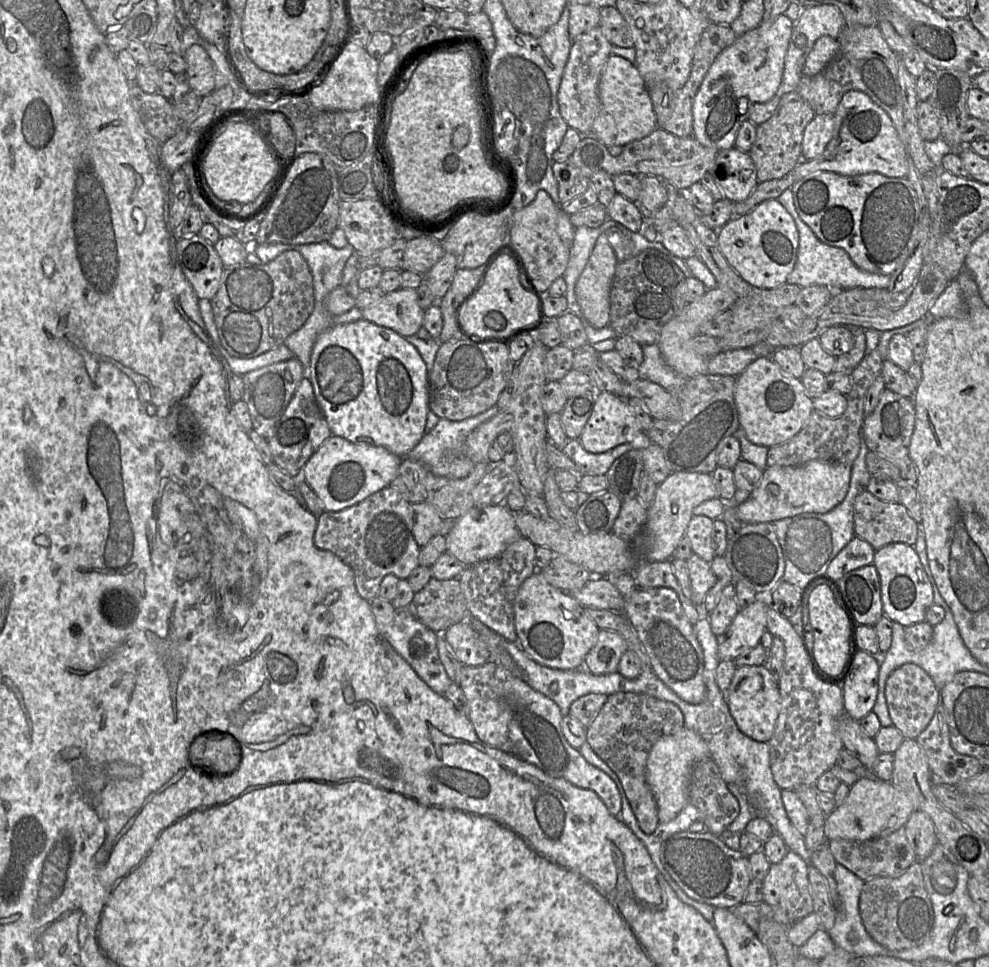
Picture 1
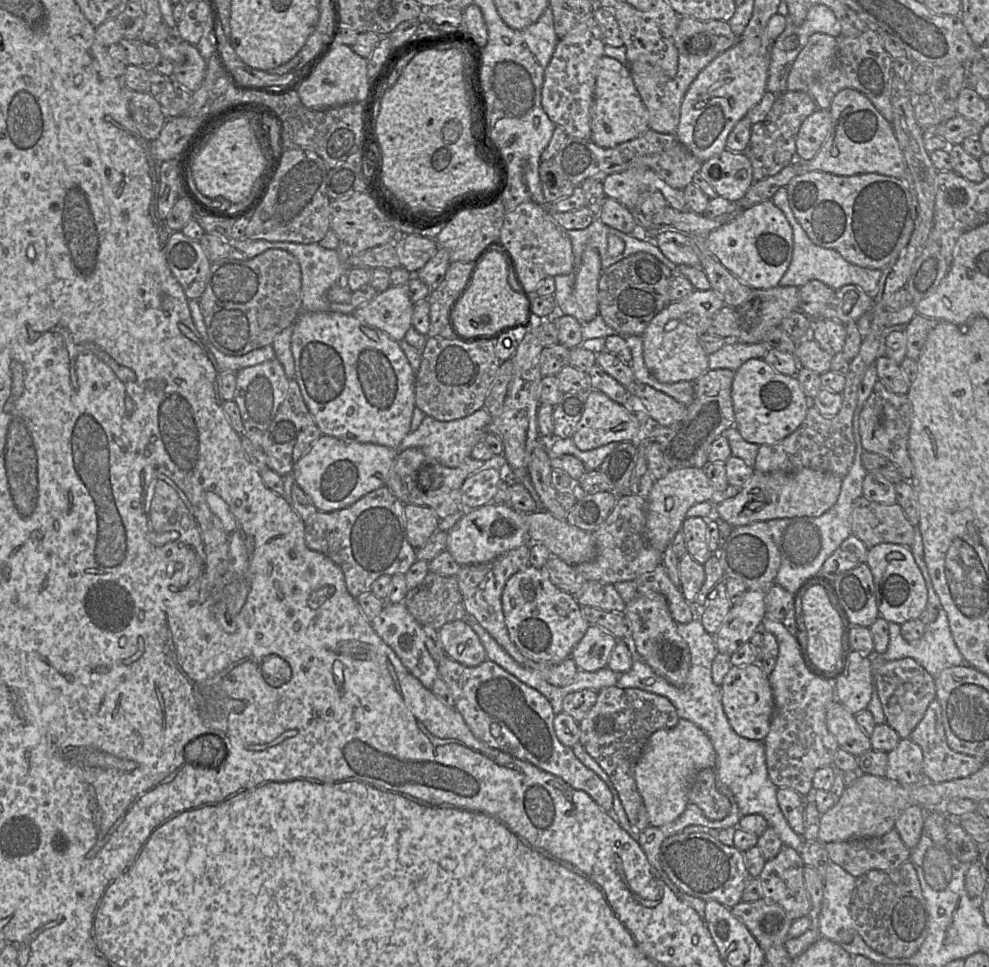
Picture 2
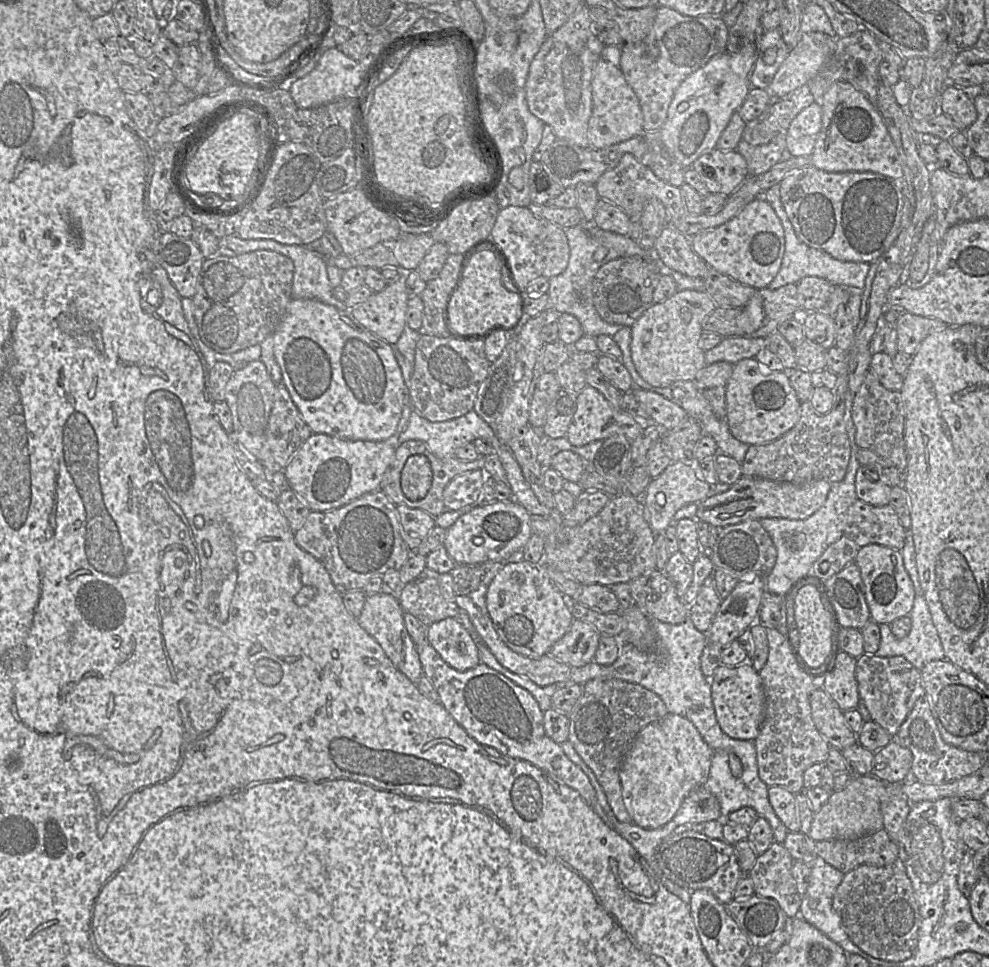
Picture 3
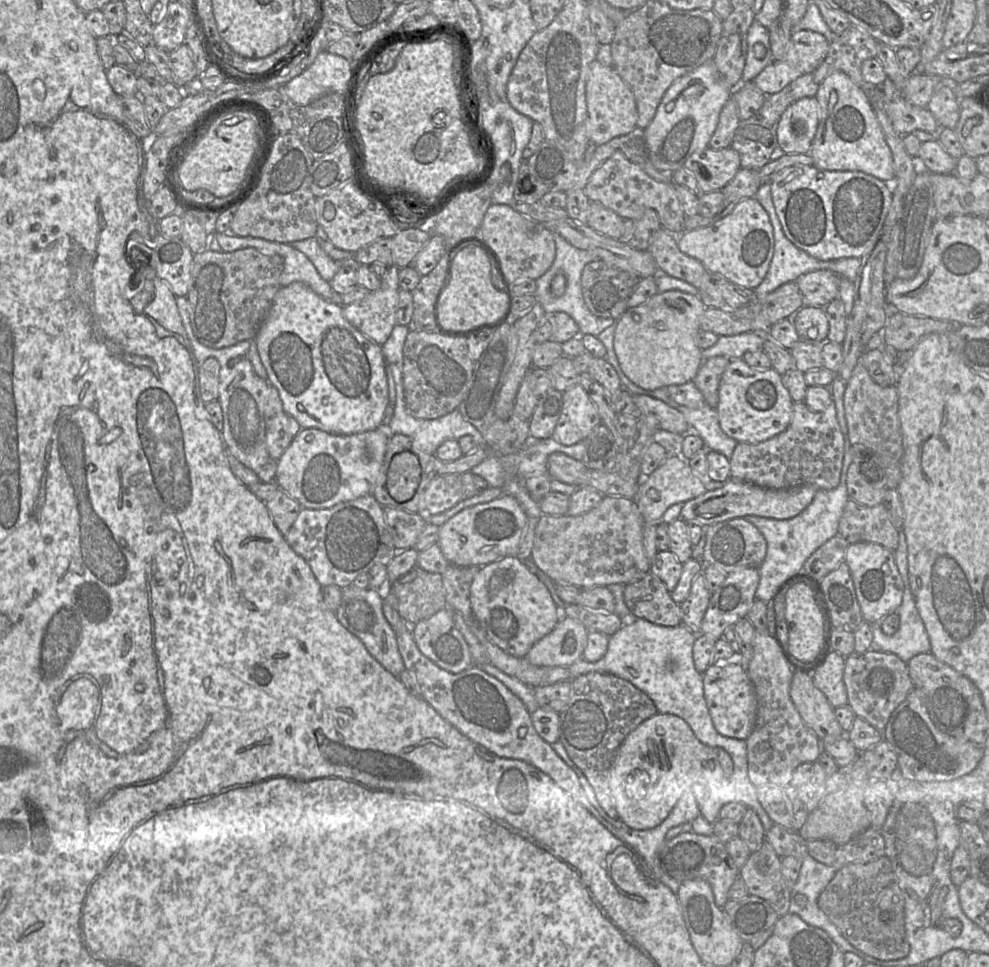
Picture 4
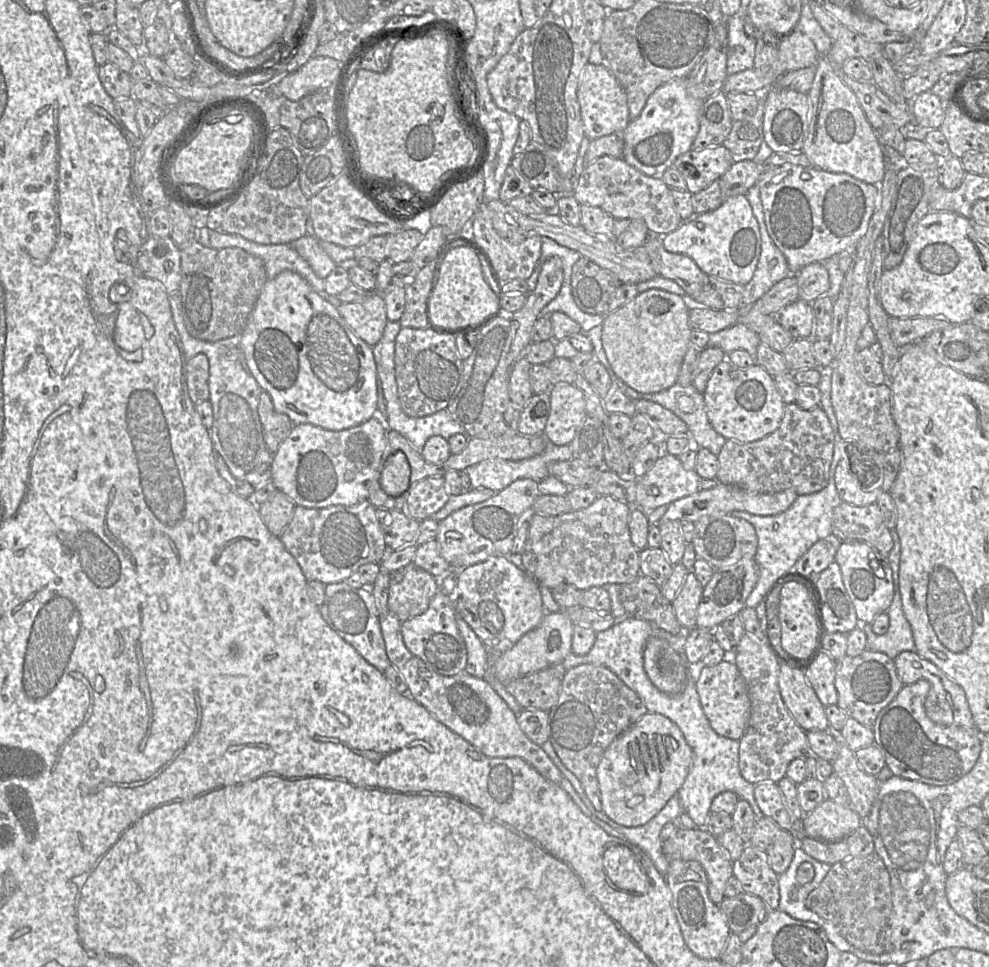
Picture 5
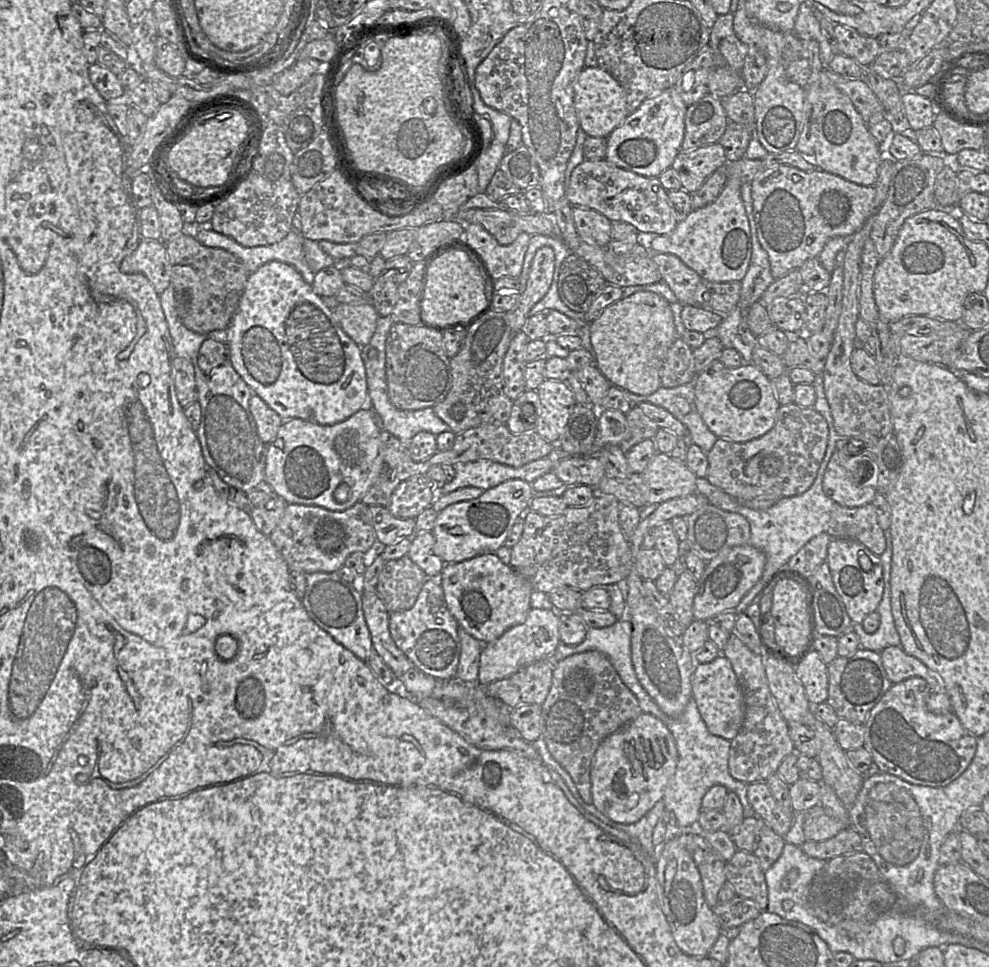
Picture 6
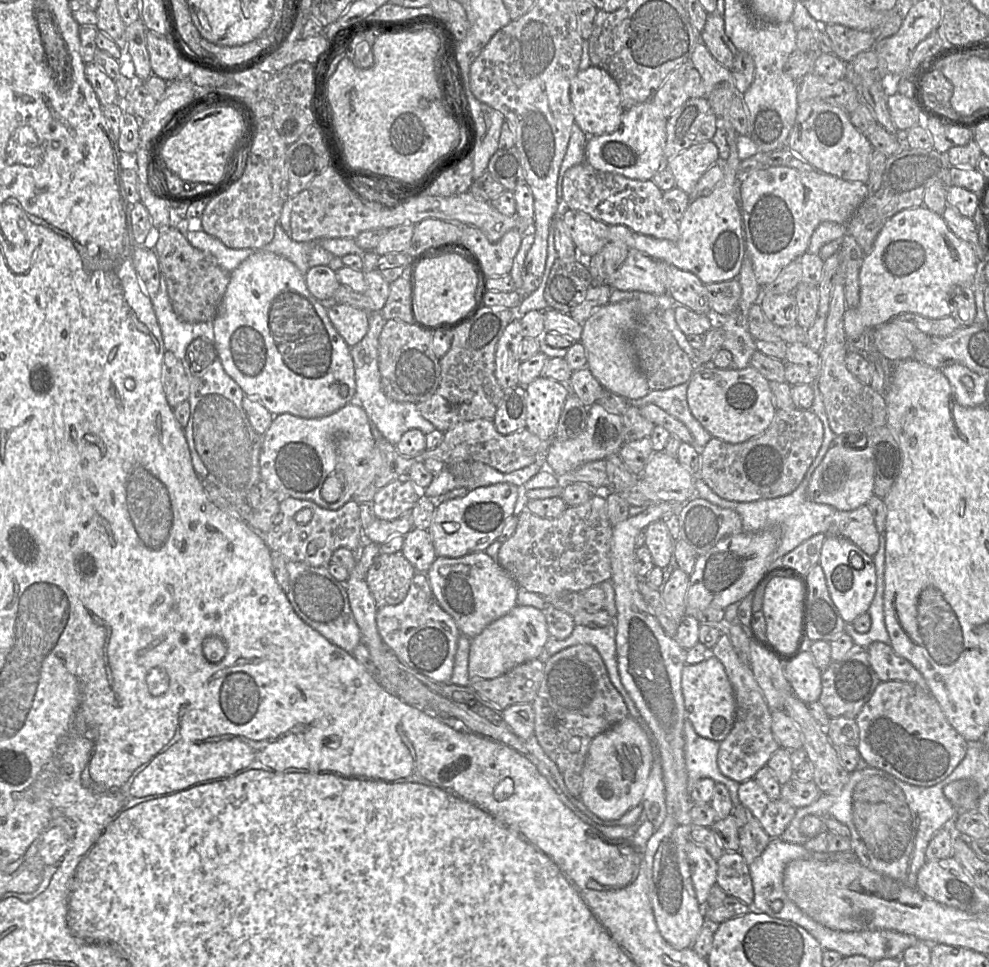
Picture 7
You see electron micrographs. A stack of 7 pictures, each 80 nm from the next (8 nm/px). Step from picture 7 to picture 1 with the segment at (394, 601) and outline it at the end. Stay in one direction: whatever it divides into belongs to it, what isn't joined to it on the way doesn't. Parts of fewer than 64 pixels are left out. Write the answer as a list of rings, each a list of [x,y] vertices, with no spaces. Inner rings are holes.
[[[432,577],[424,588],[415,592],[410,609],[423,625],[437,634],[442,634],[450,626],[468,621],[471,618],[466,598],[458,578],[439,580]]]

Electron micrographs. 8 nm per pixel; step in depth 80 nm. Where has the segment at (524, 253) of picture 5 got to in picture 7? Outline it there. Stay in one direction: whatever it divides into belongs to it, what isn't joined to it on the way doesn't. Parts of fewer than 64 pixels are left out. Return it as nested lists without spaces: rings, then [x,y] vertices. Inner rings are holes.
[[[465,224],[459,240],[478,256],[485,273],[491,277],[510,273],[523,235],[518,229],[513,229],[506,232],[499,241],[491,242],[480,229]]]

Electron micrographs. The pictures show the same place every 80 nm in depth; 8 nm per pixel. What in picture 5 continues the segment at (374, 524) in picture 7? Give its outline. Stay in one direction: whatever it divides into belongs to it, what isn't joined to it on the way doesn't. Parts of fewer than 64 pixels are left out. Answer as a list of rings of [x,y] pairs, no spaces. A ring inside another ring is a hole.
[[[376,508],[376,516],[389,551],[414,544],[419,532],[419,520],[410,518],[399,510],[387,508]]]

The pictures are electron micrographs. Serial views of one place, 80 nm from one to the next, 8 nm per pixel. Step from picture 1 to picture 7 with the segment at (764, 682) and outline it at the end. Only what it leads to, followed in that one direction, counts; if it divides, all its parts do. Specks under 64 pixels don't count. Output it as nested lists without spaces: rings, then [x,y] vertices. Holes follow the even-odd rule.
[[[710,654],[700,663],[685,665],[682,670],[682,692],[686,719],[692,723],[696,733],[710,740],[724,740],[734,725],[736,701],[722,662]]]

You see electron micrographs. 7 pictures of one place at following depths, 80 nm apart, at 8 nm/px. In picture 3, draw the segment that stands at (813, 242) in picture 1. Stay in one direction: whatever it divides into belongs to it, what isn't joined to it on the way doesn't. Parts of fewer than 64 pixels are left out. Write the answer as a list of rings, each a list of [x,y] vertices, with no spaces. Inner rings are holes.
[[[779,186],[770,188],[759,198],[764,199],[773,208],[782,224],[785,236],[785,253],[782,264],[779,272],[767,287],[768,289],[776,290],[788,284],[797,284],[805,277],[823,278],[835,286],[850,286],[857,289],[864,289],[866,277],[870,268],[869,263],[840,261],[822,250],[809,247],[801,242],[795,235],[793,227],[783,208]]]

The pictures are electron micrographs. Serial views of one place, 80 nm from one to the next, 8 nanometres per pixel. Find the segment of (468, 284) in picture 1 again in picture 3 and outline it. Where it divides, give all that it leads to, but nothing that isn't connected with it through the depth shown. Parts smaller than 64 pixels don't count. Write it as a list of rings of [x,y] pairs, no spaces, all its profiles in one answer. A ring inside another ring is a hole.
[[[449,254],[439,276],[426,282],[420,294],[424,304],[420,335],[449,336],[446,318],[448,301],[467,263],[461,254]]]

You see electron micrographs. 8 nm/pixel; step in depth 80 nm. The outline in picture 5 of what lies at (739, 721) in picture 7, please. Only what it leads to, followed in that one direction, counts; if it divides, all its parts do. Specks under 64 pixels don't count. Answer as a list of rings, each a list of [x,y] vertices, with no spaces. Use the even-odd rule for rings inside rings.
[[[744,635],[734,649],[734,664],[747,685],[751,702],[748,726],[739,739],[739,769],[743,778],[754,786],[762,782],[777,784],[786,777],[787,768],[794,759],[808,755],[807,732],[797,724],[780,693],[778,676],[781,663],[767,638],[764,640],[765,643],[758,638],[750,638],[748,635]]]

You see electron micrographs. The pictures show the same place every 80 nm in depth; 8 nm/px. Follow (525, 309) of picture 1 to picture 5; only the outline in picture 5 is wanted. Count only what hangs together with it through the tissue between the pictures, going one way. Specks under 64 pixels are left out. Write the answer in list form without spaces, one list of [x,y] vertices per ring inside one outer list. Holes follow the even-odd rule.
[[[468,247],[456,248],[440,259],[437,278],[427,303],[428,317],[431,325],[464,328],[482,323],[495,316],[501,310],[500,296],[493,291],[487,282],[483,269],[487,271],[483,257],[478,251]]]

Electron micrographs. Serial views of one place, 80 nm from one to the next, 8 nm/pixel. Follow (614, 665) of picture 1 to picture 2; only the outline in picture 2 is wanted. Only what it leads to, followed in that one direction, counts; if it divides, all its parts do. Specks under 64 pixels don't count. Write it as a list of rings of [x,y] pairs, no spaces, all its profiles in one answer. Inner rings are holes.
[[[590,624],[583,638],[573,648],[570,658],[578,669],[596,671],[608,666],[618,639],[597,625]]]

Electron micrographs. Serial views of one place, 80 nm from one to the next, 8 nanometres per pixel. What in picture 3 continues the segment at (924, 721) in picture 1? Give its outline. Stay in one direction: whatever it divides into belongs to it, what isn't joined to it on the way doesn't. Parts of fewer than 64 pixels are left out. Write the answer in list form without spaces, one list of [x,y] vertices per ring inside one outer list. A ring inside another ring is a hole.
[[[863,654],[856,658],[855,677],[860,702],[866,707],[869,718],[892,736],[898,731],[915,702],[925,694],[920,670],[902,656]]]

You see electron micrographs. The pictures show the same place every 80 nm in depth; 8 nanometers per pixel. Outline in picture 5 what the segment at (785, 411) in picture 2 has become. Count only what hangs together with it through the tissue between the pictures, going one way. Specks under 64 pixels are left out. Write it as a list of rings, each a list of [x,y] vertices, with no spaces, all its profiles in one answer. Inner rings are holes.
[[[727,359],[712,371],[703,392],[705,411],[716,432],[726,439],[748,443],[760,440],[775,431],[784,414],[783,399],[773,377],[760,365],[739,368]]]

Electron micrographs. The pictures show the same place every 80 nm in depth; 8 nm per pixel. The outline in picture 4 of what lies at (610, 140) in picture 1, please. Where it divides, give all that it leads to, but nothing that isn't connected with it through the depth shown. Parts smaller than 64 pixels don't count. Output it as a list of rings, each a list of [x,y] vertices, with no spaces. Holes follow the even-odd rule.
[[[594,60],[589,67],[585,90],[588,110],[587,136],[592,144],[605,144],[638,127],[635,97],[613,66],[605,66]]]

